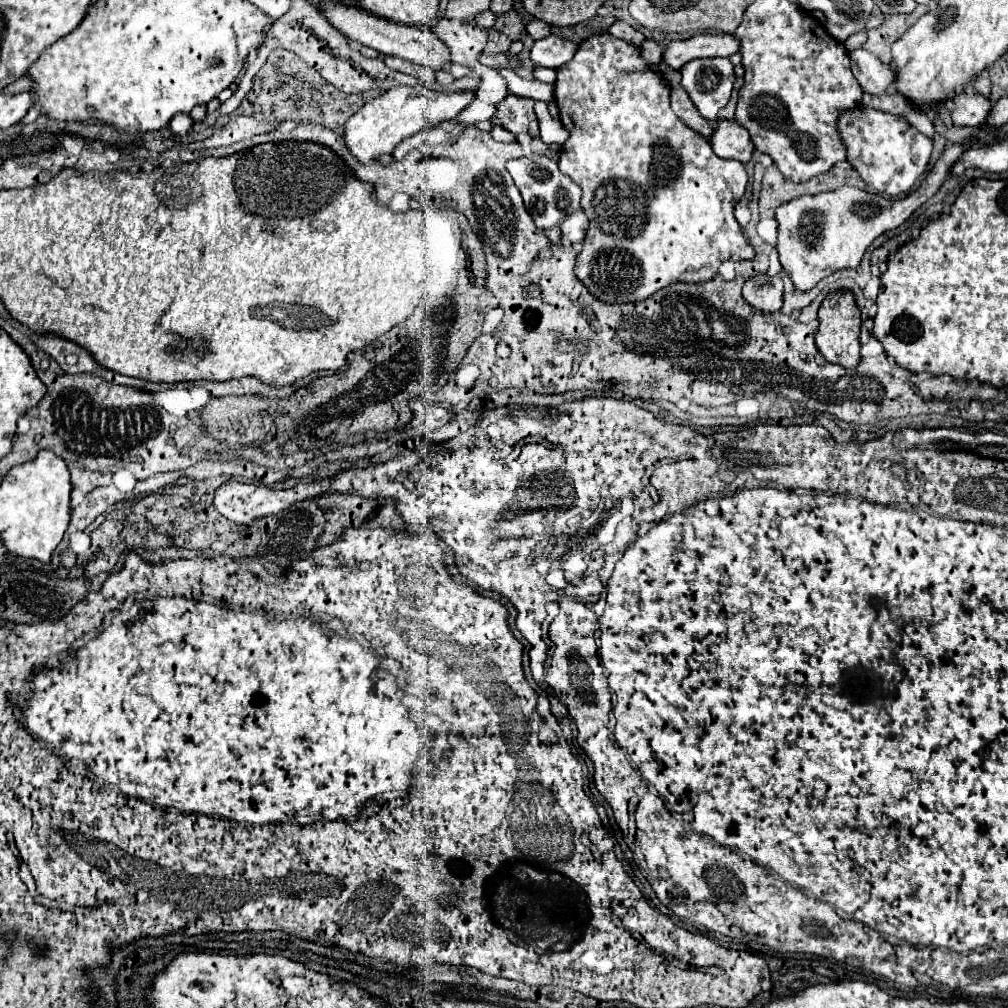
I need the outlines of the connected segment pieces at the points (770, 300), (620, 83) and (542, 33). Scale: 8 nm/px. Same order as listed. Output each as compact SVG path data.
M757 274L749 278L743 286L743 298L757 310L763 312L777 312L783 306L785 298L785 282L783 274L769 276L769 274Z
M601 32L601 34L593 34L593 36L585 38L579 44L575 56L567 64L557 68L555 102L559 106L559 116L561 116L563 126L569 130L569 140L563 144L561 154L559 154L559 170L563 174L567 174L569 178L573 178L573 182L577 182L581 186L581 190L583 190L581 210L589 218L589 232L585 236L583 252L577 256L575 274L589 288L591 294L595 294L599 300L605 300L609 304L645 300L653 292L657 292L657 290L673 284L673 282L693 282L693 284L697 284L697 282L711 280L717 274L719 264L725 262L725 260L753 258L753 248L743 238L743 232L741 232L741 228L739 228L739 224L733 216L733 208L739 202L739 198L743 196L745 186L747 186L745 166L737 160L719 158L713 152L713 148L711 148L711 144L705 136L701 136L699 132L693 132L691 128L687 128L683 124L683 120L679 120L679 116L671 110L671 88L665 84L661 72L653 70L645 62L645 58L641 56L637 46L633 46L625 40L619 40L619 38L611 36L609 32Z
M531 20L529 26L527 26L527 32L531 34L533 40L539 40L539 38L545 38L545 36L551 34L551 32L549 32L549 24L545 24L545 22L541 22L541 20Z

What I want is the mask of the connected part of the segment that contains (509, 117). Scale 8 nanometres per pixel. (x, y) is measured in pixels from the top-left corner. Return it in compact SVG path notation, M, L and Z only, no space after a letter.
M507 94L507 98L497 104L497 112L495 112L497 124L513 134L525 132L533 138L539 136L539 126L535 120L533 104L535 104L535 100L531 100L531 98Z

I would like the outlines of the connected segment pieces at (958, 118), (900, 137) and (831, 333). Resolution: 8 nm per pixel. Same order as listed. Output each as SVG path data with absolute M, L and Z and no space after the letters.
M979 92L955 94L953 104L955 106L951 110L951 118L955 126L979 126L991 110L989 98Z
M855 106L849 110L841 110L837 130L845 144L849 164L857 170L861 180L877 194L887 194L891 198L907 196L919 184L921 176L927 170L933 140L915 130L903 116Z
M849 290L829 292L819 308L819 330L815 334L815 344L825 360L839 364L843 368L855 368L861 360L859 356L859 330L861 330L861 310L855 304L855 296Z

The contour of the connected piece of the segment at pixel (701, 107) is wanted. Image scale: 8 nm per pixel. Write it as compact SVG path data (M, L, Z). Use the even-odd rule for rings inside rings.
M701 58L701 60L693 60L689 64L685 64L685 68L681 68L681 76L683 76L683 88L689 92L693 104L697 106L697 110L701 112L703 118L707 120L715 120L719 110L729 102L731 98L731 90L735 84L735 72L733 72L733 64L729 58Z

